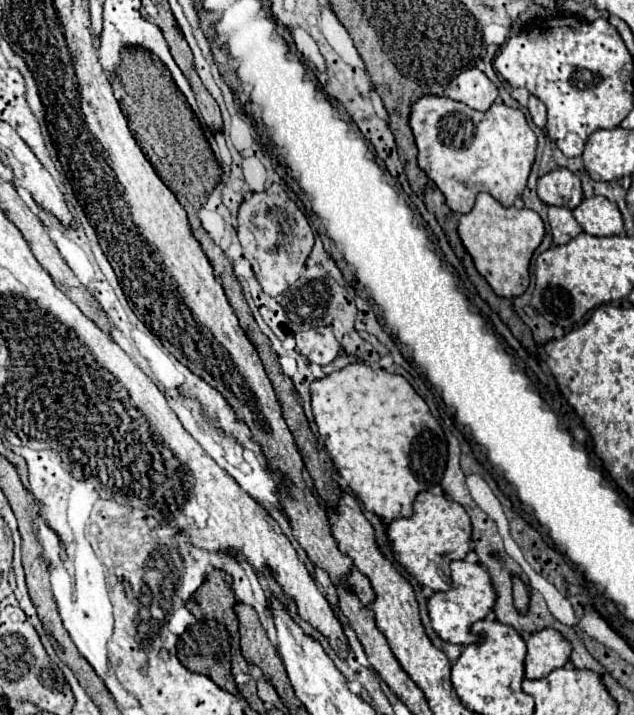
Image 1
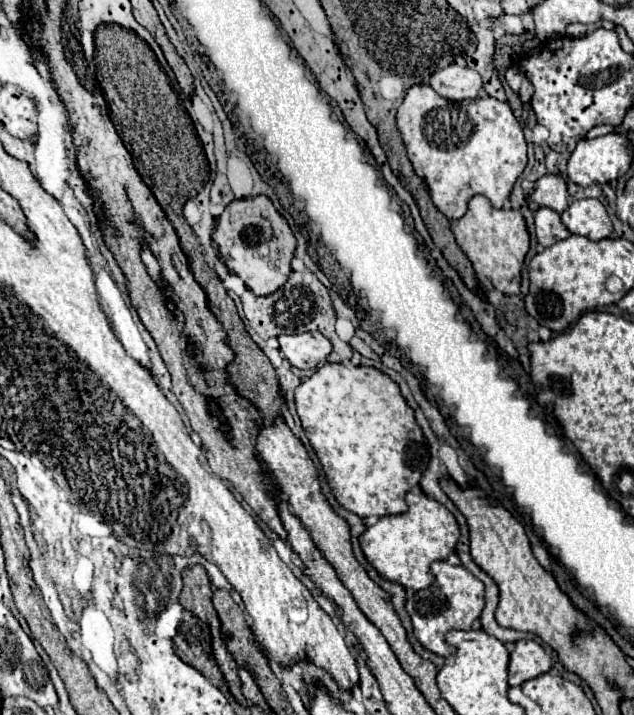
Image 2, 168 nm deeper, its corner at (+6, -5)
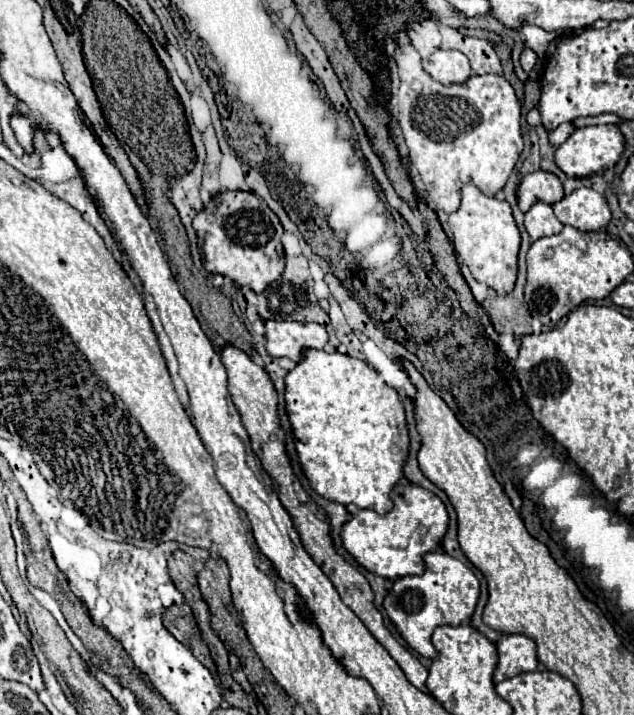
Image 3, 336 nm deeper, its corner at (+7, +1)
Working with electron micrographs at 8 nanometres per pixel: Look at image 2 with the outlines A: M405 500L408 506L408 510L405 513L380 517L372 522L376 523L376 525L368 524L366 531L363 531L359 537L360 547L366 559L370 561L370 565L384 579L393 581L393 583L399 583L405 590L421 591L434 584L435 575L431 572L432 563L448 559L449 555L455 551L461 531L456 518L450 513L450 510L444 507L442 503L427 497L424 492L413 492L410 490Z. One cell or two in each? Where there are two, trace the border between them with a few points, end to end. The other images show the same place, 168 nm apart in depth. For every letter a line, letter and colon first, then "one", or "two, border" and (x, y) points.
A: one

